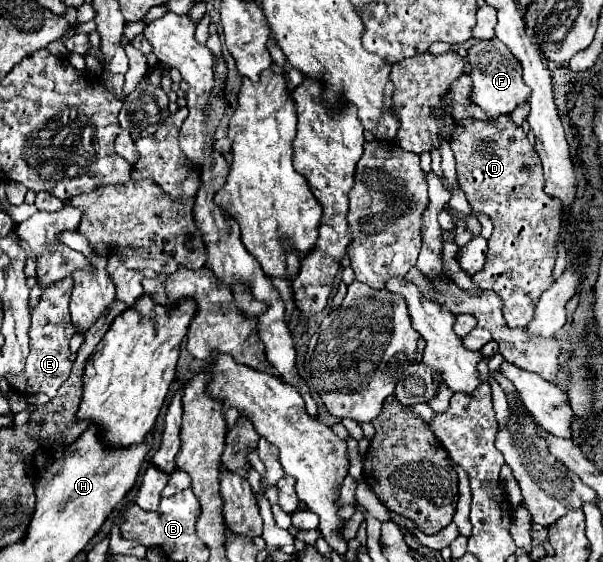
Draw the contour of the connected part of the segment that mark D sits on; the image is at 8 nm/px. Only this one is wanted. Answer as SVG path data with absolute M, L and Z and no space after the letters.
M498 116L490 120L458 120L450 136L450 146L456 158L460 188L466 194L472 210L486 214L494 224L484 268L472 276L472 282L480 290L492 290L502 298L504 318L510 328L526 328L534 316L540 294L552 284L552 268L562 226L562 204L544 192L540 156L522 126L516 126L510 116Z

